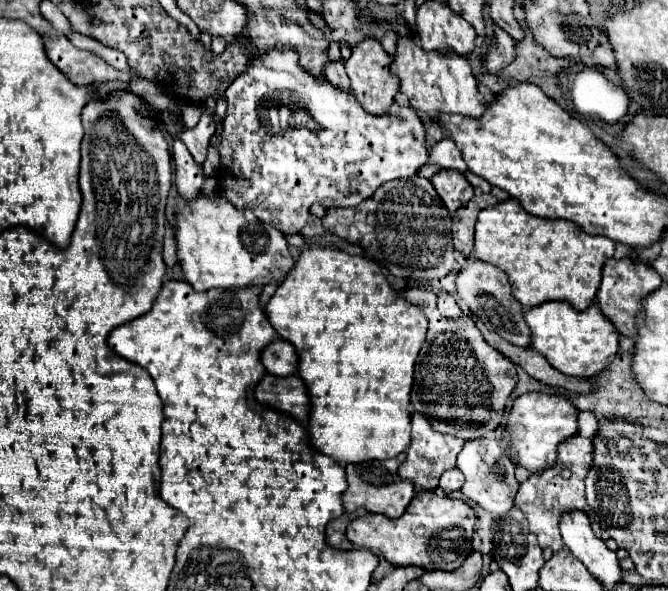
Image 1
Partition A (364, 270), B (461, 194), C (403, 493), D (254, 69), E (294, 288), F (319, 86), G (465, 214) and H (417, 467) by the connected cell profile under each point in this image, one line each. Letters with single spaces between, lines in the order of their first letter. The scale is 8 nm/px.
A E
B
C
D F
G
H

